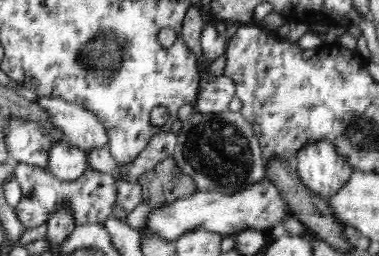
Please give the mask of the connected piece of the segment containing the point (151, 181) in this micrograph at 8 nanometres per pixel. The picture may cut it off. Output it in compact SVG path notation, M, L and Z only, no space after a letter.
M172 157L165 158L153 170L143 172L138 183L142 187L143 202L153 210L188 198L197 191L195 181L181 172Z

